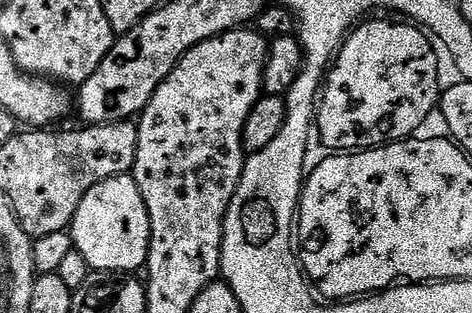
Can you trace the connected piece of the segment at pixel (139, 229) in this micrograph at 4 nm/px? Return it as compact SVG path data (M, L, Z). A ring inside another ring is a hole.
M134 176L110 177L94 185L81 199L69 226L71 244L85 255L85 263L95 271L105 273L135 273L147 264L147 252L151 246L151 224L145 199L137 187Z

